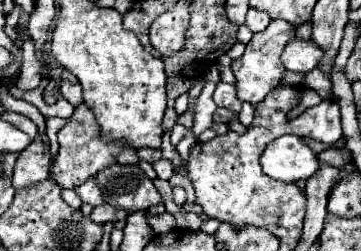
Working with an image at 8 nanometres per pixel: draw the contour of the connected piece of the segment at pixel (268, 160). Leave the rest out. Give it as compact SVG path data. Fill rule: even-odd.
M281 136L269 142L263 150L261 168L273 180L297 182L315 174L319 160L315 152L301 142L301 138Z

